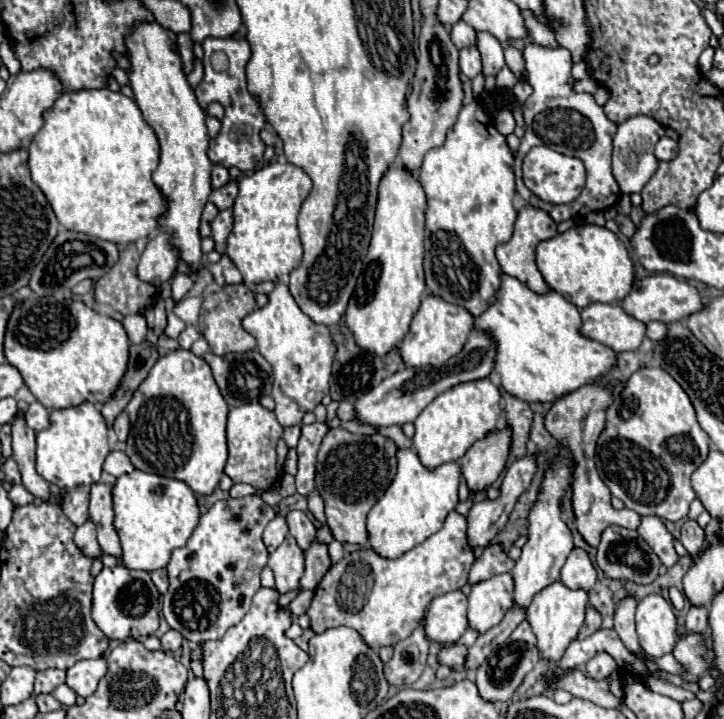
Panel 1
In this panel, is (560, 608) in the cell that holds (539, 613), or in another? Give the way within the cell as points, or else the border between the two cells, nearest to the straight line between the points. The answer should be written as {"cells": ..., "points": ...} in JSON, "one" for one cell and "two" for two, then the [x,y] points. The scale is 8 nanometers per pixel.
{"cells":"one","points":[[549,628]]}

